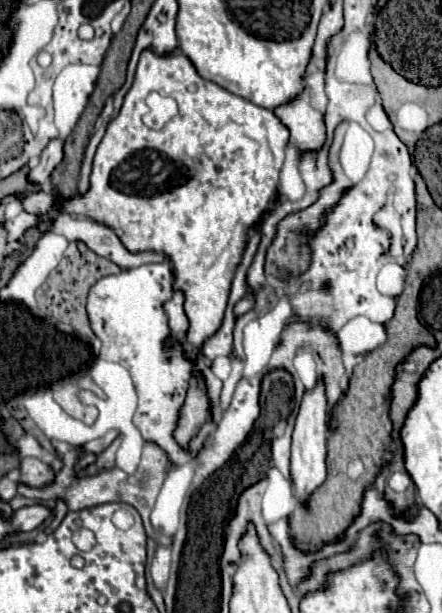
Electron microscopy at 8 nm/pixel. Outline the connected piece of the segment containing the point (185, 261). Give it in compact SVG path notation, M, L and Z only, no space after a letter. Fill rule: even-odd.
M145 50L139 66L137 66L137 74L135 74L135 82L131 86L131 90L127 92L123 106L117 114L117 118L113 118L107 126L107 132L97 148L95 160L93 160L93 172L91 172L91 188L85 196L75 196L71 200L65 200L61 206L61 212L77 212L85 218L91 218L93 222L105 224L109 228L113 228L117 232L117 236L121 238L121 242L131 250L131 252L141 252L141 250L155 250L155 252L165 252L175 268L175 290L183 290L185 292L185 314L189 318L189 332L187 332L187 342L193 346L201 346L205 342L207 336L213 336L217 332L217 328L223 322L223 312L229 300L229 292L231 292L231 282L235 276L235 270L243 258L245 252L245 240L247 240L247 232L253 224L259 222L259 218L263 216L265 208L269 206L269 202L273 200L277 182L279 182L279 172L285 160L285 146L289 142L289 130L279 122L279 118L261 106L255 106L253 102L235 96L231 92L227 92L225 88L217 86L215 82L209 82L205 78L201 78L195 70L195 66L189 62L187 56L183 54L167 54L167 56L157 56L151 50Z

